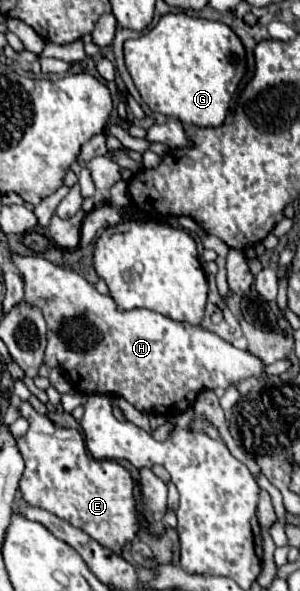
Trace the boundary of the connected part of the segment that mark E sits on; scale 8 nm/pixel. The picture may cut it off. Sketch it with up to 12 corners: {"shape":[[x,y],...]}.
{"shape":[[31,403],[23,499],[111,551],[139,529],[131,475]]}

